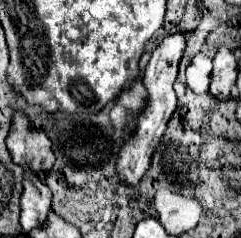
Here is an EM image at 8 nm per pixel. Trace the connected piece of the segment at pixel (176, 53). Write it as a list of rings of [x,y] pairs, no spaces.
[[[177,32],[173,36],[163,38],[151,50],[151,58],[149,58],[149,62],[143,70],[143,84],[147,88],[149,104],[143,110],[143,114],[135,120],[135,132],[133,132],[133,136],[129,136],[129,140],[125,142],[125,146],[119,152],[119,158],[117,158],[117,176],[119,176],[119,182],[125,184],[125,186],[135,188],[141,182],[141,178],[149,170],[151,156],[157,150],[157,144],[161,142],[161,136],[167,128],[167,122],[177,108],[177,96],[175,96],[175,90],[173,90],[173,84],[177,80],[177,66],[179,66],[179,60],[181,60],[183,52],[185,52],[185,46],[187,46],[187,34]]]

